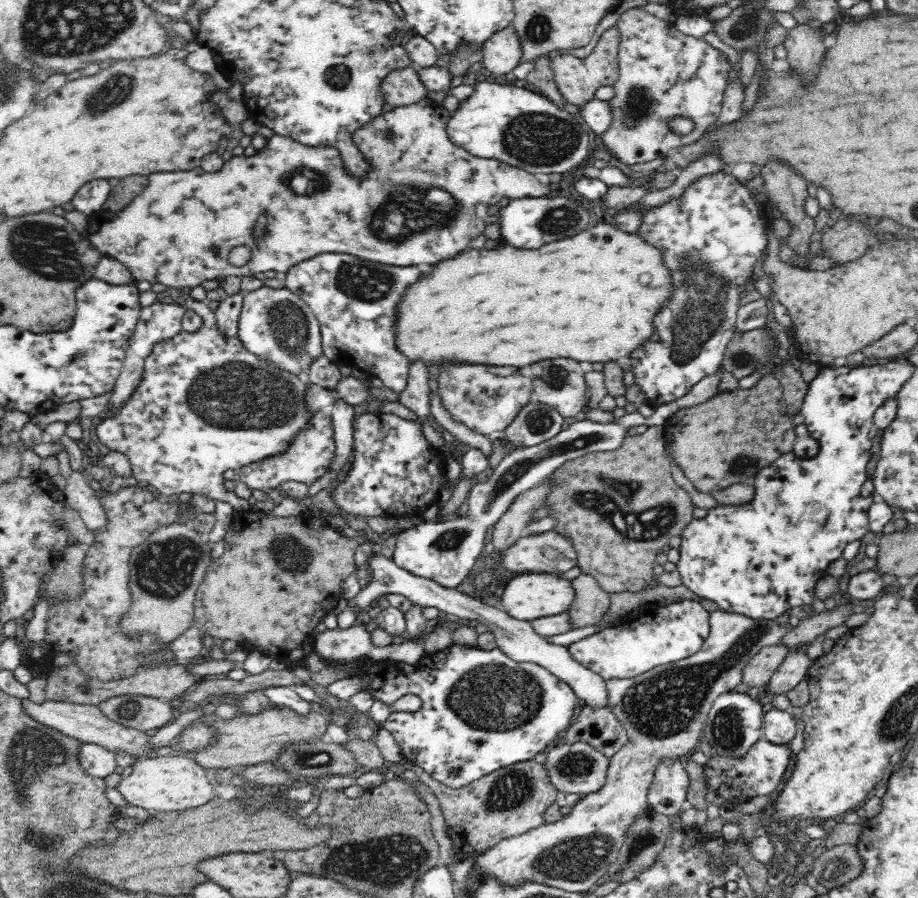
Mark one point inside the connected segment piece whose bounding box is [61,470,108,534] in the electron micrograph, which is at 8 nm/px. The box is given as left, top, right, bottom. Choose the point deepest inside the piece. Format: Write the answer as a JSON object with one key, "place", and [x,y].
{"place":[78,494]}

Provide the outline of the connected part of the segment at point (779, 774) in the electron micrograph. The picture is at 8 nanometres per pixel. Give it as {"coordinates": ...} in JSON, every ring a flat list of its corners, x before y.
{"coordinates":[[764,738,756,742,742,758,714,753,704,764,708,790,728,799,732,804,750,800,754,796,772,794,782,784,784,774,790,766,790,760,792,760,792,752,789,744,777,745]]}

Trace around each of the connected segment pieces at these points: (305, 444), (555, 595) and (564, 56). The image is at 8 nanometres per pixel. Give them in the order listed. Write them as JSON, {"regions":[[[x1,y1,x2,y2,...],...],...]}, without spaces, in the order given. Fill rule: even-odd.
{"regions":[[[320,410,313,414,306,430,302,430,290,442,290,447,286,453,240,468,237,470,237,474,240,481,251,490,261,490,265,493,271,489,282,490,281,483,285,481,300,482,309,487,318,478,328,474,330,466,332,466,332,460,334,460,334,453,336,453,336,446,331,415,329,411]],[[524,573,510,579,510,582,496,591,501,607,516,620,536,620,544,616,552,616,569,610,576,593,572,589,572,580,563,579,559,574]],[[611,26,600,36,598,44,585,58,577,58,567,52,560,52,551,60,555,83,560,93,571,105,584,106,590,100,595,100,594,92,600,86,613,85,618,80,618,52,621,42,620,30]]]}

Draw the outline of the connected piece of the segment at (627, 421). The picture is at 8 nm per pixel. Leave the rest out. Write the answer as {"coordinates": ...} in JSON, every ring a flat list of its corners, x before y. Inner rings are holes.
{"coordinates":[[720,368,716,374,702,378,693,389,683,397,659,406,650,418,644,418,637,412,626,413,624,416,608,424,600,424,588,419,575,421,568,429,561,430,555,437,549,438,540,444,526,447,516,447,516,450,504,456,487,482,476,484,467,500,466,516,456,520,423,521,410,530,402,531,396,539,396,547,392,560,398,567,402,567,416,576,435,580,436,583,447,588,454,588,470,575,485,555,484,546,488,542,490,530,506,514,508,507,520,496,522,492,548,479,554,471,561,468,566,462,580,458,594,452,612,452,618,450,623,438,627,437,630,428,640,424,658,426,666,424,675,412,700,403,720,394,718,385,724,370]]}

